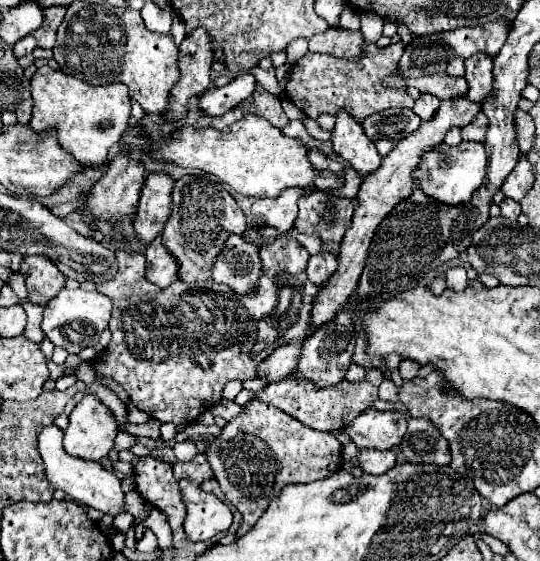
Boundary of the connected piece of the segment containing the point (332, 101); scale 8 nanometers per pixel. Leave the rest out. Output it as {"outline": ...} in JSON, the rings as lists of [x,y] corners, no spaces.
{"outline":[[[367,43],[363,57],[359,61],[341,61],[323,53],[305,53],[291,69],[287,95],[289,99],[311,119],[317,119],[321,113],[335,115],[339,109],[347,109],[355,119],[363,121],[365,117],[385,111],[389,107],[413,107],[413,97],[407,91],[391,89],[383,85],[385,77],[399,75],[399,59],[403,55],[403,45],[393,43],[385,49],[379,49],[373,43]]]}

